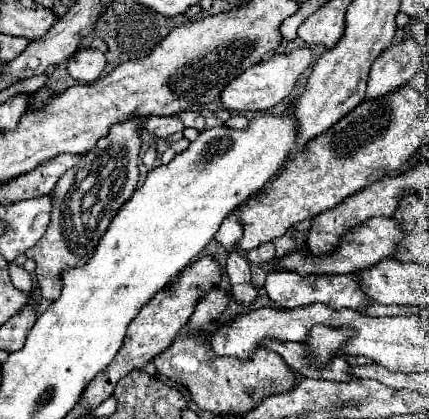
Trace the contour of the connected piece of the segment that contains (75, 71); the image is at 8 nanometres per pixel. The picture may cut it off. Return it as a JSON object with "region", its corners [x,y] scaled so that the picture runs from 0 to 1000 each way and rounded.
{"region":[[[184,119],[156,153],[156,167],[166,186],[189,196],[221,196],[240,177],[245,138],[231,129],[231,119]]]}

